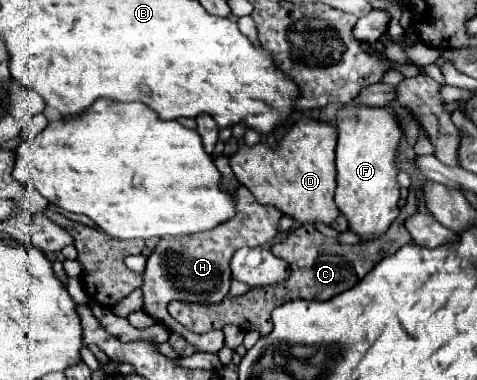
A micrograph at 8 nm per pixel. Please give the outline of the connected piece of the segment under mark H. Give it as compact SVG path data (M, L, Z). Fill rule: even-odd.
M239 186L235 196L235 216L223 222L221 226L215 226L213 230L201 232L201 234L189 234L181 238L161 238L147 258L147 266L143 272L143 282L153 282L153 300L145 304L145 312L153 316L157 322L165 322L165 326L171 332L179 332L185 340L189 340L193 346L197 346L199 352L213 352L217 354L223 348L223 332L211 330L201 334L193 334L181 324L177 324L169 312L167 302L181 300L181 302L197 302L197 304L217 304L229 294L231 284L231 270L229 262L235 250L243 246L263 246L277 236L277 224L281 220L281 212L277 212L271 206L261 206L255 202L253 194L245 190L245 186Z

